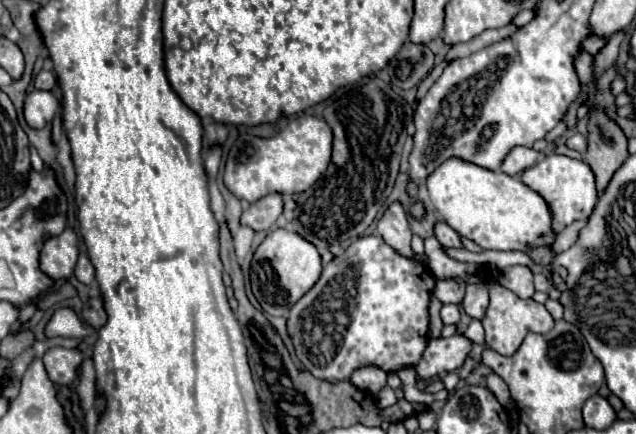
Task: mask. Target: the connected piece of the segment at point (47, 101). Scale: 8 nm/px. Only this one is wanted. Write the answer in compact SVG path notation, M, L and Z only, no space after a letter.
M31 91L25 99L25 121L33 129L43 129L47 123L51 123L53 115L59 109L59 101L51 91Z

